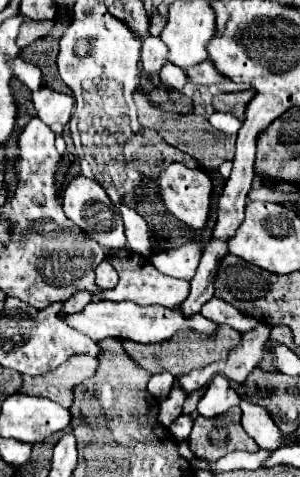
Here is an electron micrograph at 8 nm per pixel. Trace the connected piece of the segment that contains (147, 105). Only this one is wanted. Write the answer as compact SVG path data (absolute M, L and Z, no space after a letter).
M135 92L135 104L139 110L139 122L143 128L153 128L159 136L165 138L167 144L179 148L181 152L193 156L201 168L213 170L219 168L225 160L233 160L233 152L235 152L235 140L237 136L227 136L227 134L219 134L203 116L195 116L195 114L187 114L187 116L179 116L179 114L165 114L161 108L153 106L147 96L143 92Z

